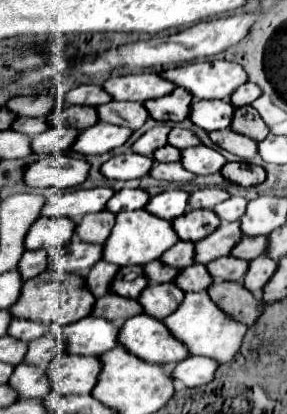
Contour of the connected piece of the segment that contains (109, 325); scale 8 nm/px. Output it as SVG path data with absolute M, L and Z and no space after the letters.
M88 316L80 322L68 324L60 328L58 334L64 334L68 338L68 352L70 354L84 354L84 356L102 356L104 352L116 348L120 328L114 322L108 322L104 318Z

